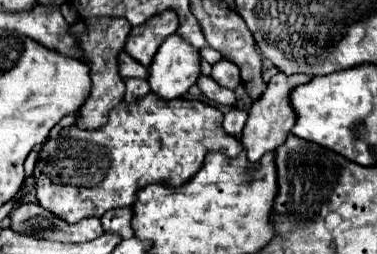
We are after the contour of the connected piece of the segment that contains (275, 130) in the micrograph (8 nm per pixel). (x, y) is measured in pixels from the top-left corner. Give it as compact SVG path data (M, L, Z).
M277 73L269 81L269 85L265 89L265 95L261 95L261 99L257 103L253 103L253 107L249 111L249 119L247 119L245 131L243 131L243 137L241 137L241 143L243 143L251 163L259 161L269 151L275 151L287 139L287 135L289 135L289 131L291 131L291 127L295 125L295 119L297 119L295 111L293 111L293 105L291 105L291 91L297 85L309 83L309 81L311 81L311 75Z

